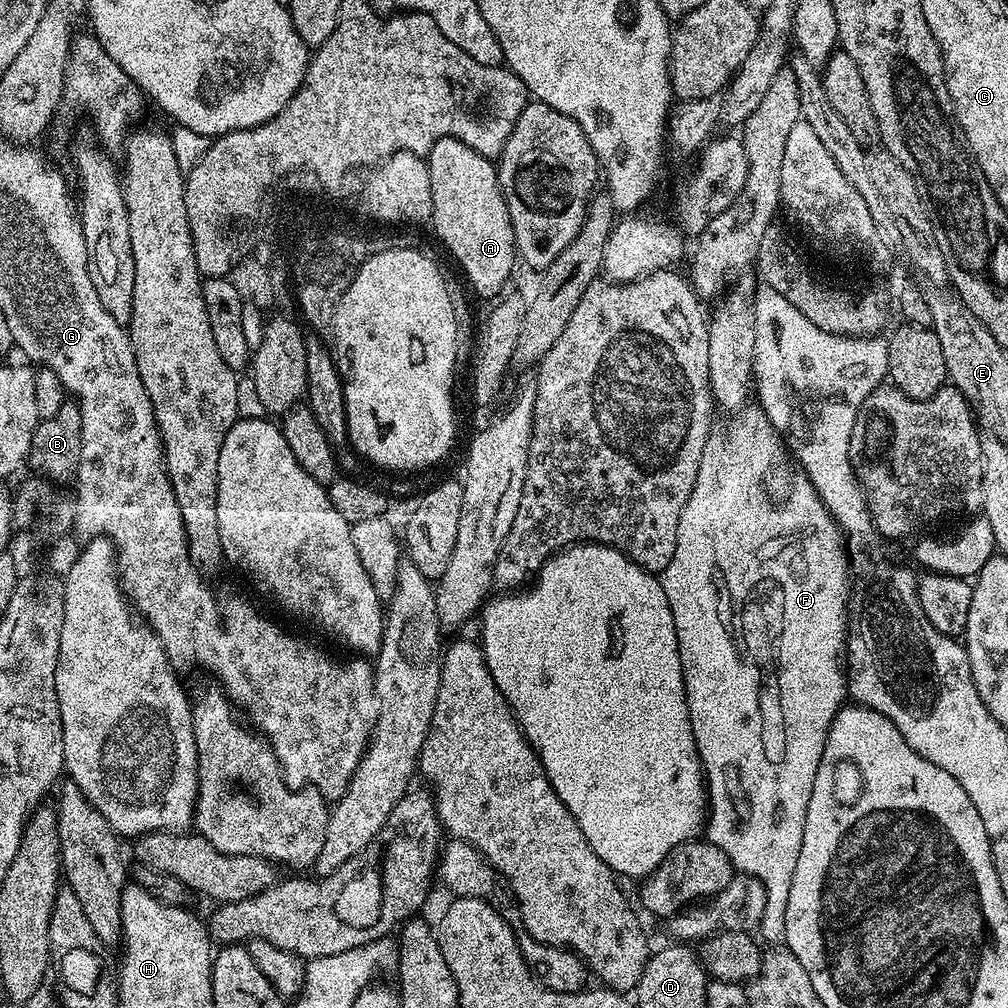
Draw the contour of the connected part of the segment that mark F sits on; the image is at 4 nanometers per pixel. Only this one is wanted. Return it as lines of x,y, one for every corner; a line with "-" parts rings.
759,406
748,407
741,407
733,415
737,416
721,432
713,430
708,434
694,490
690,490
690,498
678,518
674,558
670,558
670,566
666,566
662,573
662,583
666,602
670,602
670,614
674,614
674,630
682,662
690,726
694,730
700,767
704,770
706,839
709,844
718,846
718,850
722,850
726,858
730,858
737,873
753,876
762,882
766,890
766,910
762,914
758,932
761,937
764,935
768,940
780,942
786,934
786,902
790,902
790,882
794,882
794,866
798,866
798,850
802,850
802,830
806,830
810,794
814,794
814,774
818,774
830,726
836,713
845,707
848,696
846,641
850,561
846,551
846,537
840,525
832,519
808,476
800,471
796,461
792,459
780,433
774,430

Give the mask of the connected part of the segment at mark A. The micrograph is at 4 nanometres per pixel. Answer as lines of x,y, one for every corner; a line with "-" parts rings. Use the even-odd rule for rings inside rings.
452,136
434,142
426,159
432,195
430,227
448,247
449,254
460,263
469,286
480,296
499,297
512,276
512,267
518,264
518,257
514,226
500,189
497,165

